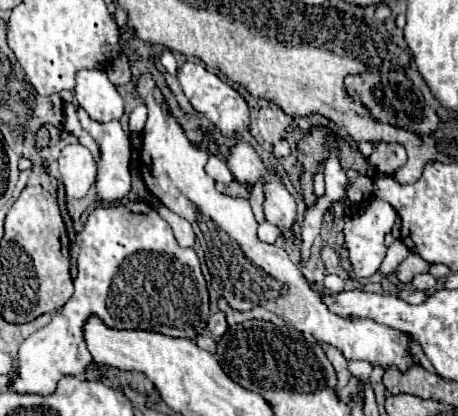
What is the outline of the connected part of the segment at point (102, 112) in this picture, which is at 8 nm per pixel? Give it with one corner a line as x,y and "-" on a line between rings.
80,70
76,72
74,96
78,104
98,122
108,122
124,114
122,96
108,80
106,70

